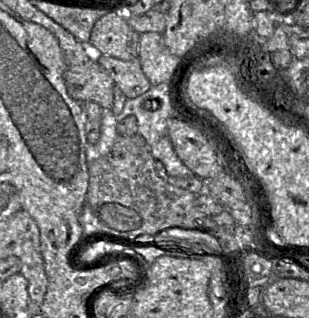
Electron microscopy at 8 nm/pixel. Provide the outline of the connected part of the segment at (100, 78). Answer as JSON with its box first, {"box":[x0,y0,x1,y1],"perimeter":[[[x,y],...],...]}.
{"box":[64,61,115,110],"perimeter":[[[96,61],[85,72],[67,68],[64,80],[69,95],[78,102],[95,102],[103,110],[111,110],[115,83],[106,70]]]}

